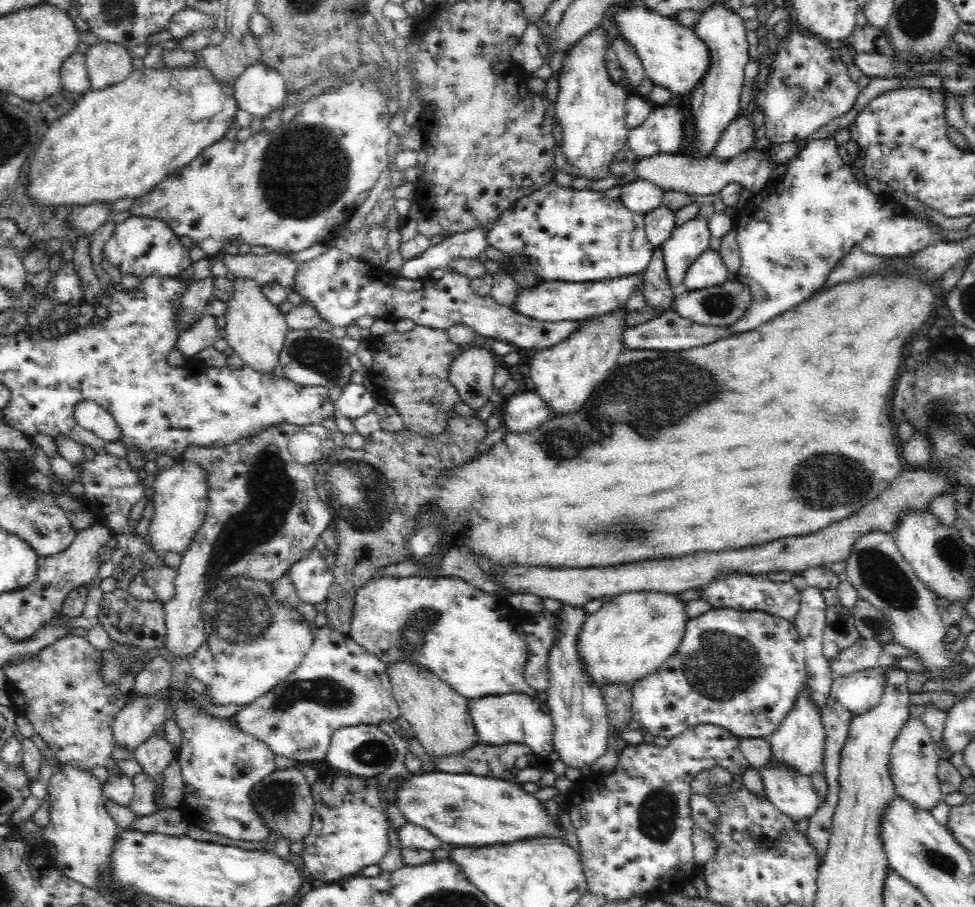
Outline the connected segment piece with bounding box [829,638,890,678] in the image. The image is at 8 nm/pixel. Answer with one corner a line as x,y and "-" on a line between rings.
860,638
852,646
845,648
837,659
829,661
833,676
846,677
858,670
877,668
883,663
883,648
890,642
880,642
872,638

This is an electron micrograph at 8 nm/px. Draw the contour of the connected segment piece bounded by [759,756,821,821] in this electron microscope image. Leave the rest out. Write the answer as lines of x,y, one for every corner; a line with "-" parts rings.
771,756
770,762
766,762
766,766
759,768
759,773
768,800
774,807
778,807
782,814
801,821
804,818
809,819
818,810
821,802
818,800
818,794
816,794
814,785
810,782
808,775
802,775
794,769
786,769
786,766
774,765
774,762
771,762

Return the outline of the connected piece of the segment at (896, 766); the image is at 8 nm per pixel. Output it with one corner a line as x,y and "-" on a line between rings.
910,717
902,730
899,730
890,751
889,773
895,784
895,794
910,801
912,806
930,813
931,808
942,801
943,796
940,781
936,776
938,760
938,753
934,751
934,743
924,721
921,718

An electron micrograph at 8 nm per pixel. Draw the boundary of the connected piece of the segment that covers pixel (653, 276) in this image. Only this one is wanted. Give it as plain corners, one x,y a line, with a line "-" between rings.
660,246
654,248
648,266
639,274
642,276
641,289
644,291
645,302
658,310
670,310
675,295
666,281
663,250

